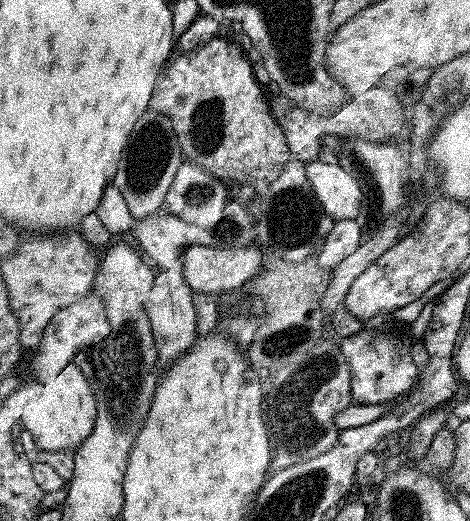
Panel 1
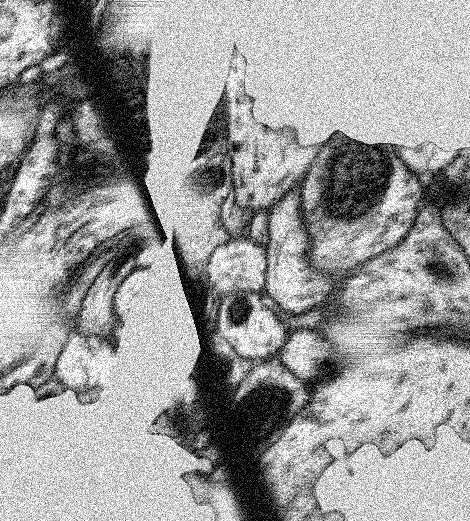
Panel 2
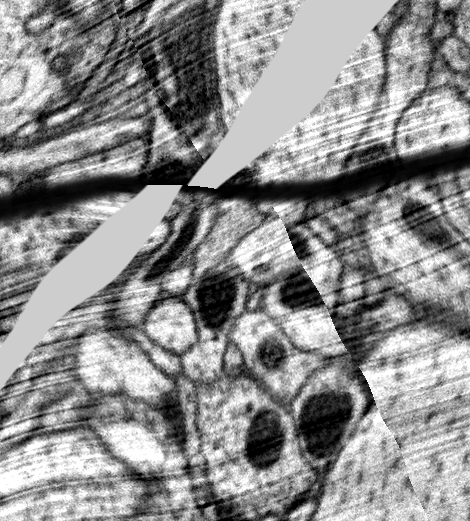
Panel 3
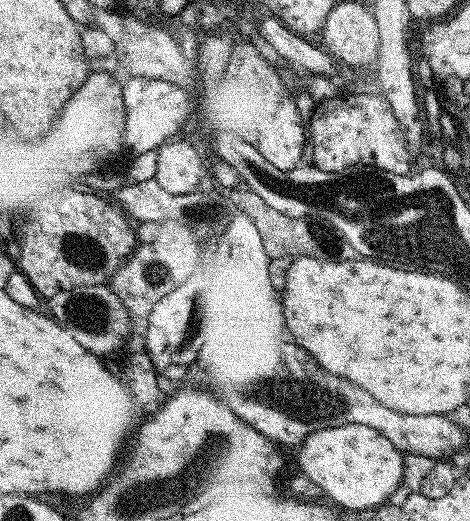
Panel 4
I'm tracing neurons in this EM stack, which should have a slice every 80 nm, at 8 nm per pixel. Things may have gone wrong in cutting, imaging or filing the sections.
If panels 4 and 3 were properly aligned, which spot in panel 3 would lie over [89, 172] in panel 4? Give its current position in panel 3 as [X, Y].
[186, 439]

